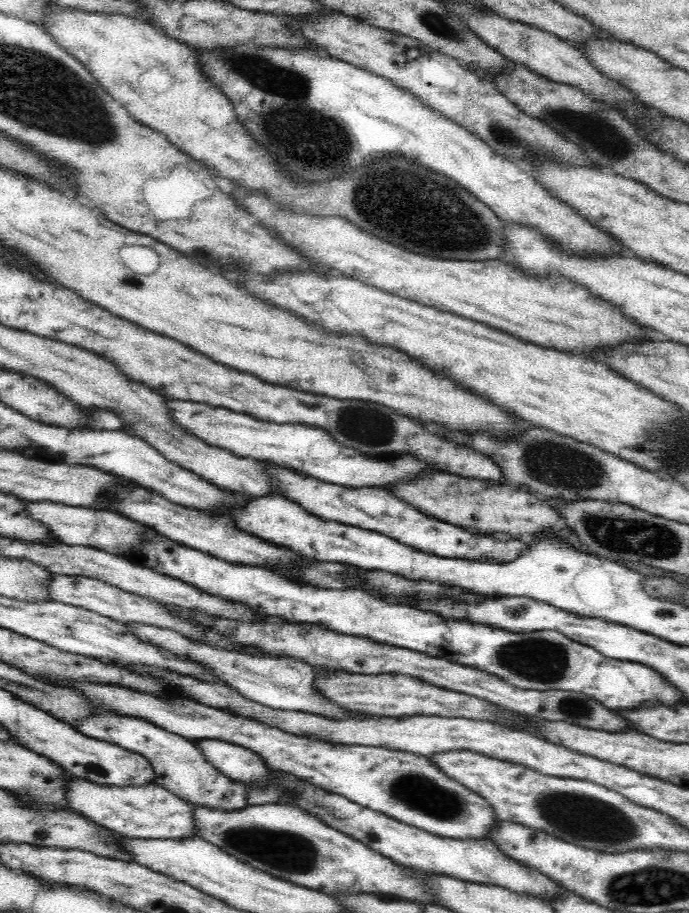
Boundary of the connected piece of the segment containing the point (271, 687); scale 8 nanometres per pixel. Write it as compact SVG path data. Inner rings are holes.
M129 624L130 631L150 645L165 648L166 652L173 652L177 656L189 656L191 660L197 660L200 664L207 664L216 676L225 680L229 686L238 691L244 698L252 700L262 706L278 711L294 711L324 717L328 720L342 721L344 719L372 719L380 718L373 714L366 714L361 710L351 710L337 705L330 698L326 698L314 687L314 671L308 663L290 659L290 657L278 659L276 657L256 657L244 655L244 653L230 652L224 649L214 648L202 642L193 642L181 636L178 632L143 626L142 624Z

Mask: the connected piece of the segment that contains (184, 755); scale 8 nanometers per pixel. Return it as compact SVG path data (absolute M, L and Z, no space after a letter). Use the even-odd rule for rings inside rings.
M104 715L82 719L75 729L90 738L104 740L145 756L154 768L158 778L156 783L191 805L228 812L242 811L250 805L245 786L222 775L205 759L195 742L168 732L150 721L137 717Z

